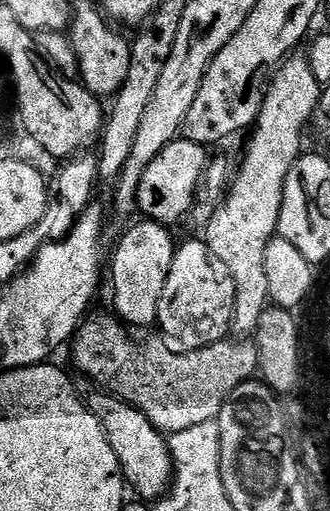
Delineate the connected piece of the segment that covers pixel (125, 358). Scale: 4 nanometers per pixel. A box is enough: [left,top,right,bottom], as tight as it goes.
[73,318,260,434]

